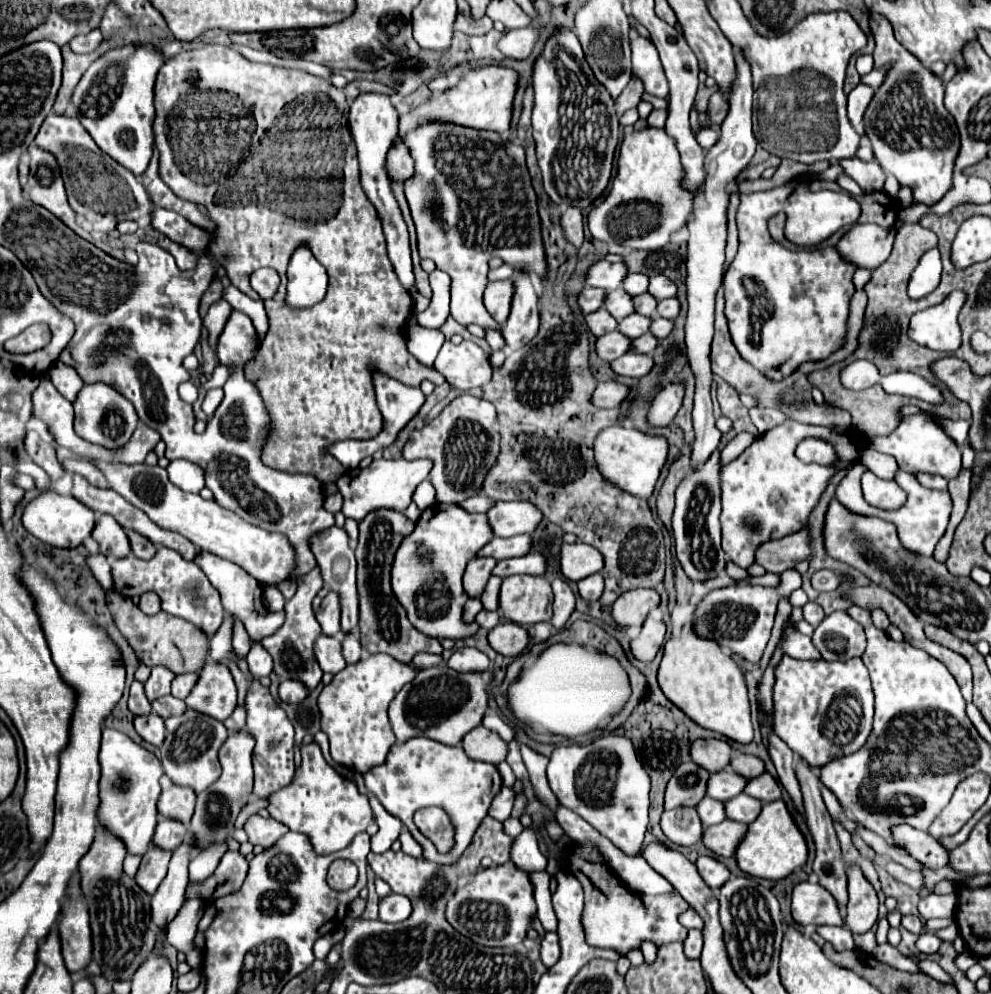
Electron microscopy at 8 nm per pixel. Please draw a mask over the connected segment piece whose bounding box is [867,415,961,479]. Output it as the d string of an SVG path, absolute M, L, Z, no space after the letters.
M905 415L899 427L891 435L883 439L869 439L867 447L893 455L899 463L899 469L913 475L935 473L935 475L943 475L945 479L955 479L961 471L959 447L951 439L947 439L947 435L943 435L943 431L939 431L939 427L935 427L935 423L931 423L931 419L927 419L925 415Z

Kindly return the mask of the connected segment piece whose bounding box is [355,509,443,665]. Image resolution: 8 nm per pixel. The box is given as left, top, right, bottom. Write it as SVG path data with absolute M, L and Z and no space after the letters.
M375 509L365 519L359 521L359 545L357 555L357 589L359 589L359 629L361 645L367 653L387 653L401 663L411 663L417 653L441 655L443 647L435 637L419 633L407 619L403 607L391 595L389 571L391 559L405 535L413 531L415 523L409 521L403 513L391 509Z

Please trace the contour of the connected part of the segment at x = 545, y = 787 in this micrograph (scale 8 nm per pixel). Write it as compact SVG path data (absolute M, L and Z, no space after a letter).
M521 745L521 755L523 755L523 763L525 763L527 771L529 771L529 777L531 777L531 783L533 783L533 787L535 787L537 797L555 811L555 807L557 807L559 803L557 803L555 795L551 795L549 783L547 783L547 777L545 777L547 757L533 753L533 751L531 751L529 747L525 747L525 745Z

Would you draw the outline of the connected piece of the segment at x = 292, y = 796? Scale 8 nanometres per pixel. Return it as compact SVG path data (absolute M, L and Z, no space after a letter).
M317 743L301 747L301 767L295 779L285 789L269 795L269 813L273 819L285 823L291 831L305 833L317 853L335 853L345 849L357 833L363 833L373 819L369 801L361 795L355 783L343 779L321 755Z

